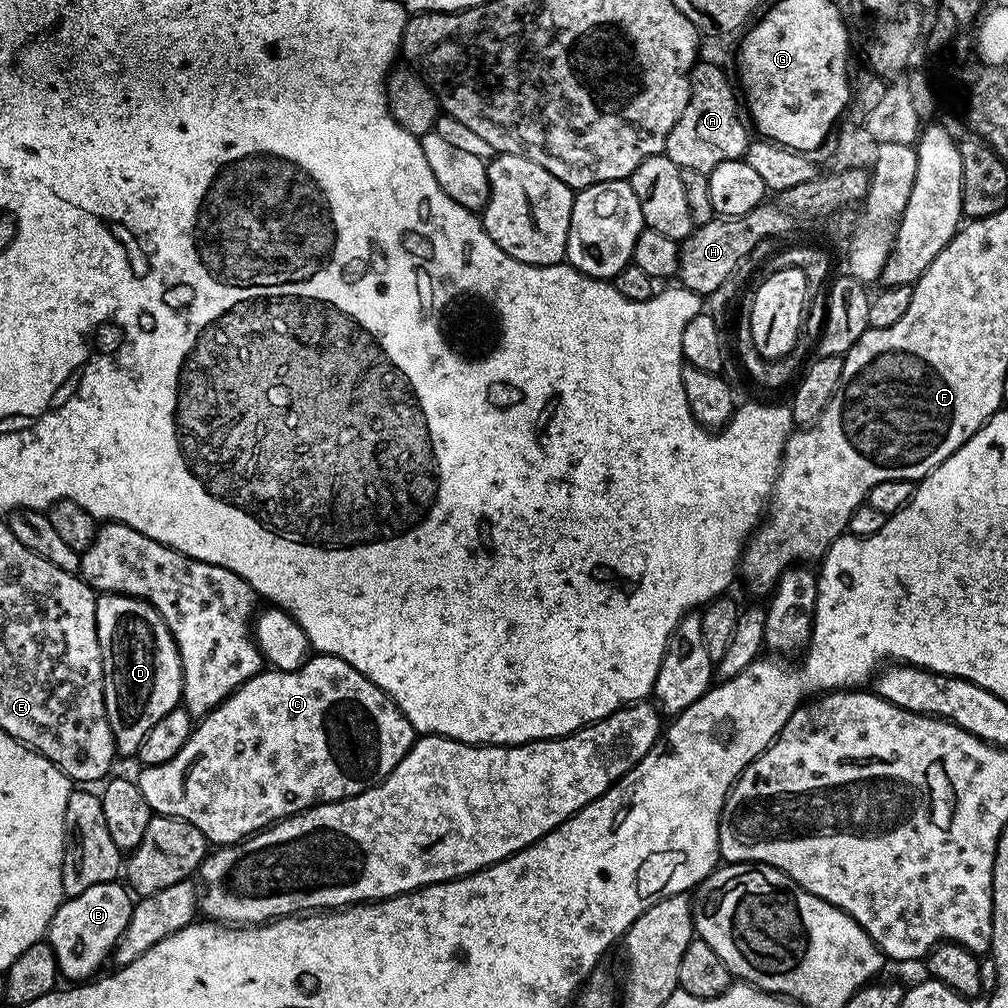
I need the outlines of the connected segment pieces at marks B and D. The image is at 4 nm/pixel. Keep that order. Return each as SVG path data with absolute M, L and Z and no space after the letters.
M120 882L90 886L90 890L65 899L46 933L46 942L54 950L56 966L63 979L65 976L68 982L87 982L101 971L99 968L104 963L109 963L122 930L126 930L126 922L130 922L133 903L133 893Z
M101 595L96 601L96 633L102 654L106 718L110 722L117 753L121 757L132 758L135 757L138 746L142 746L142 738L150 734L150 726L154 726L154 722L158 722L162 714L170 714L170 710L174 710L181 703L184 671L180 665L180 655L158 610L154 610L154 606L137 596Z

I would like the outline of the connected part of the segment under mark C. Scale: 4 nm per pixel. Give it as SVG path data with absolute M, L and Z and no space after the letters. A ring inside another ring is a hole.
M316 654L305 660L304 665L298 670L289 672L261 670L257 676L250 677L241 688L231 692L217 708L213 708L193 727L186 746L182 746L182 750L178 750L178 754L174 754L170 762L162 762L158 766L141 767L140 776L135 777L135 782L142 790L142 798L146 798L146 802L152 807L155 815L182 818L190 822L190 826L198 826L198 830L202 830L202 834L208 839L209 845L227 846L239 844L241 840L247 840L249 836L263 832L264 829L279 824L281 820L287 820L290 816L296 816L307 808L314 808L317 804L345 800L370 790L375 784L381 784L392 773L394 766L402 762L402 758L412 749L412 743L417 738L416 729L404 717L400 707L371 678L354 670L354 666L350 666L342 658Z

